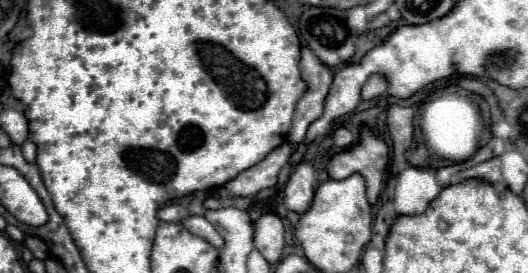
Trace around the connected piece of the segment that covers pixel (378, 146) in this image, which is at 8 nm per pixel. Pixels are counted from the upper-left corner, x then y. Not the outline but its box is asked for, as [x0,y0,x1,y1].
[328,128,389,204]

